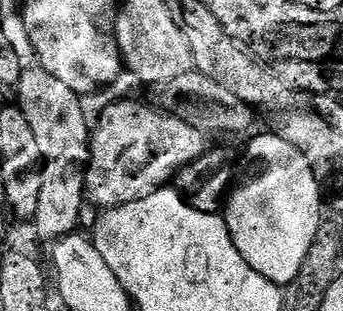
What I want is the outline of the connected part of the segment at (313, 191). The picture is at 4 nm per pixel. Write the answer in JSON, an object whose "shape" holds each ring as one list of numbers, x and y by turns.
{"shape":[[269,132,255,133,246,146,246,158,250,161,250,171,246,179,233,187,224,207,226,227,232,236,232,244,236,244,236,252,244,256,244,260,264,276,272,284,286,288,300,276,300,268,308,260,308,252,316,240,318,231,323,229,322,210,324,199,318,186,316,176,312,176,312,168,308,168,308,160,288,144,288,140,280,140,280,136]]}

